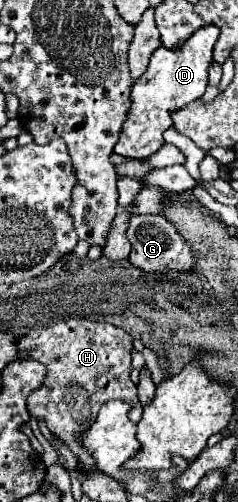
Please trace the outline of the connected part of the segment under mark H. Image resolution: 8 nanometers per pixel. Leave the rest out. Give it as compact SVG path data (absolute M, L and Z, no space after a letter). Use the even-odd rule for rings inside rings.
M70 318L30 330L18 342L18 350L24 358L38 360L48 368L44 386L34 390L28 398L28 412L36 420L44 420L46 428L78 454L78 462L82 462L86 470L96 470L96 462L82 446L82 432L94 424L98 410L108 400L122 398L138 406L138 388L130 380L132 336L112 324Z

